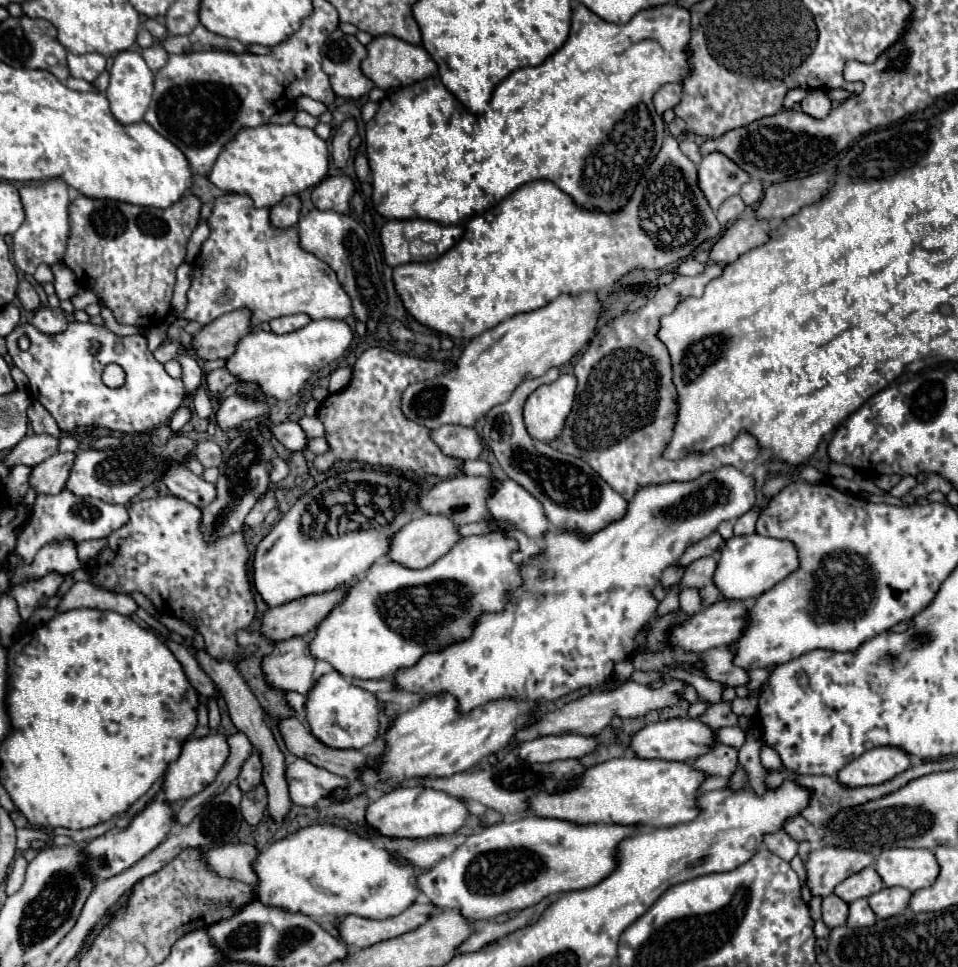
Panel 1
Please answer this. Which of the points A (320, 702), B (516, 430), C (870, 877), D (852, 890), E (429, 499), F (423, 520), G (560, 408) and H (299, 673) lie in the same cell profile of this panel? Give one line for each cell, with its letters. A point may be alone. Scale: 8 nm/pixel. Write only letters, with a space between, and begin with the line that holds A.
A
B
C D
E
F
G
H

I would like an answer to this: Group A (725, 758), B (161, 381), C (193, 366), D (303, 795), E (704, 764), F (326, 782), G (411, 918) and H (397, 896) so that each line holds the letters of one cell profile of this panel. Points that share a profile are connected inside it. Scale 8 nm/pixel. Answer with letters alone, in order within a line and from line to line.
A E
B
C
D F
G
H

